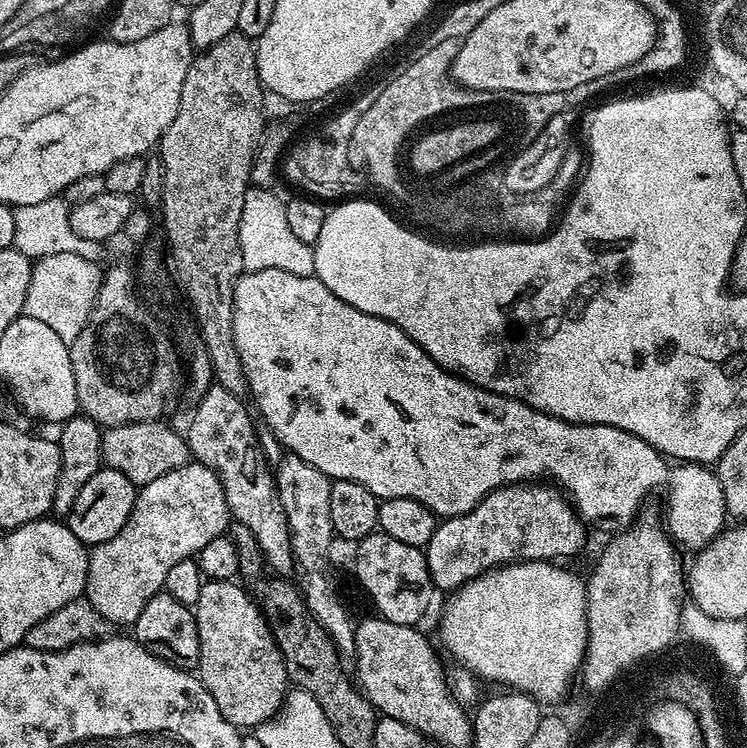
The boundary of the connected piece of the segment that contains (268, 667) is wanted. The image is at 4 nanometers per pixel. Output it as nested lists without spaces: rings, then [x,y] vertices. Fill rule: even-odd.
[[[205,579],[198,594],[198,602],[194,606],[200,647],[198,675],[206,690],[210,690],[210,698],[214,698],[218,710],[222,710],[222,718],[229,720],[238,730],[255,730],[280,711],[290,691],[290,681],[284,656],[276,645],[276,637],[270,624],[267,624],[269,621],[261,605],[257,601],[255,604],[238,585],[236,580]]]

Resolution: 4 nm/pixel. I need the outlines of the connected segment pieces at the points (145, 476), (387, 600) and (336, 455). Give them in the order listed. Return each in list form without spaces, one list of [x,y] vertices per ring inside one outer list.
[[[148,421],[146,423],[128,423],[122,426],[105,429],[101,435],[103,442],[103,463],[119,473],[130,478],[132,484],[141,488],[155,478],[170,470],[181,468],[189,461],[187,439],[164,425],[163,421]]]
[[[379,530],[371,532],[355,548],[356,576],[376,603],[380,611],[377,613],[395,624],[419,625],[434,593],[425,549],[406,546],[406,542],[398,542],[398,538],[390,538],[390,534]]]
[[[258,270],[257,272],[244,272],[236,282],[236,289],[232,295],[234,308],[234,346],[238,348],[238,358],[242,362],[242,370],[246,374],[246,382],[250,393],[250,400],[256,403],[258,411],[264,415],[263,423],[275,434],[280,441],[281,449],[302,458],[303,462],[317,467],[323,474],[332,480],[349,480],[366,486],[380,500],[390,498],[414,498],[422,502],[437,518],[461,516],[482,498],[486,498],[494,490],[504,488],[508,484],[523,484],[525,482],[540,482],[543,476],[553,476],[555,483],[566,493],[576,509],[576,515],[586,522],[600,520],[600,528],[607,534],[615,534],[625,528],[632,527],[637,519],[636,511],[640,503],[648,496],[651,488],[660,488],[668,483],[668,524],[666,531],[677,545],[699,550],[719,536],[726,527],[724,516],[729,515],[728,502],[724,497],[724,490],[720,485],[720,477],[711,467],[693,462],[680,462],[668,468],[669,461],[663,452],[652,444],[646,443],[642,438],[630,434],[621,428],[606,426],[605,424],[572,424],[557,416],[539,412],[526,402],[515,400],[512,396],[503,396],[487,392],[477,384],[470,383],[453,372],[448,372],[430,354],[423,352],[417,344],[396,324],[390,323],[377,316],[366,314],[354,306],[350,306],[338,294],[329,290],[315,274],[310,276],[295,276],[286,274],[286,270]]]

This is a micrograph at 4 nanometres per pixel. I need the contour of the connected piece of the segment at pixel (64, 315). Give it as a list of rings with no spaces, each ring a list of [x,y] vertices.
[[[50,254],[37,259],[32,266],[30,286],[24,292],[23,315],[38,318],[38,322],[50,326],[50,330],[65,342],[78,338],[96,301],[101,275],[101,269],[95,263],[78,254]]]

